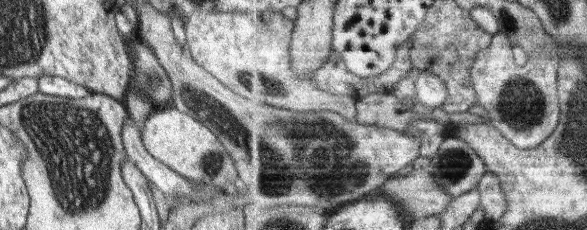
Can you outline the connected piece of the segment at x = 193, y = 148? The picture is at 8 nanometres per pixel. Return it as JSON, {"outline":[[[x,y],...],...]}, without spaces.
{"outline":[[[176,107],[157,108],[145,121],[141,140],[148,154],[190,181],[203,182],[230,189],[236,194],[237,169],[232,156],[220,140],[200,120],[178,111]]]}

